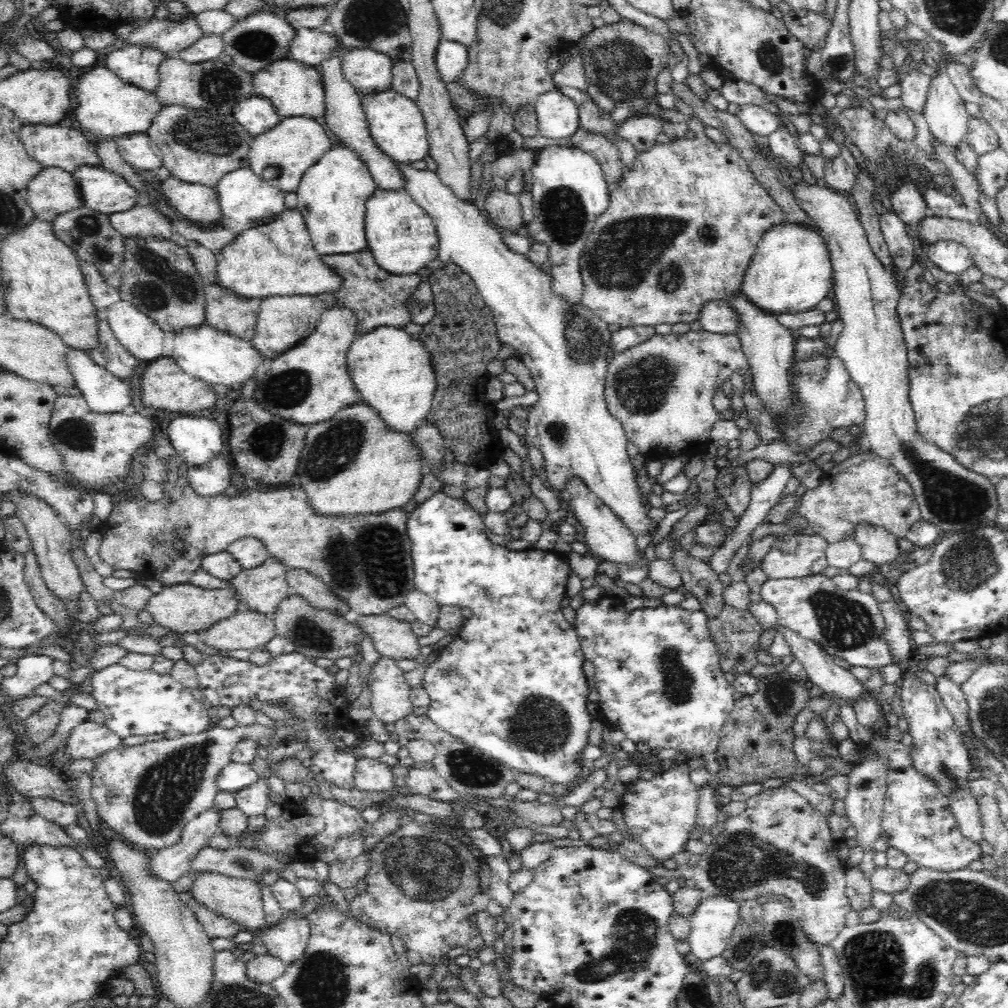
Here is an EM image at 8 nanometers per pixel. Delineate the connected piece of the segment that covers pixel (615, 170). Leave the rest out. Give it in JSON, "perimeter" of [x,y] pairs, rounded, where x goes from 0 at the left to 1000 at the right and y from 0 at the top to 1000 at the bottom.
{"perimeter":[[[577,127],[567,133],[566,140],[569,146],[586,153],[596,163],[599,177],[604,182],[613,181],[617,173],[617,158],[609,140]]]}

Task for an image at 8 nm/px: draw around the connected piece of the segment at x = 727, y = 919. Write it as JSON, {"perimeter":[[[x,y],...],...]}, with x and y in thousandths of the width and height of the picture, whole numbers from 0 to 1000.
{"perimeter":[[[723,888],[696,891],[685,911],[682,934],[692,952],[701,953],[718,944],[734,908],[734,898]]]}

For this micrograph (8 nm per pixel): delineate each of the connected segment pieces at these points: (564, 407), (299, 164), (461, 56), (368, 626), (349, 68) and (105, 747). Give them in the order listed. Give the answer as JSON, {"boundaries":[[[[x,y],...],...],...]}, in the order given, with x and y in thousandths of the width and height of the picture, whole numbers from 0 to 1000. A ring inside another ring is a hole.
{"boundaries":[[[[394,160],[394,165],[397,165],[398,169],[401,169],[401,174],[403,174],[403,190],[411,197],[411,201],[419,205],[433,222],[434,232],[436,235],[436,257],[440,262],[447,261],[453,263],[458,266],[458,270],[464,272],[468,276],[470,283],[472,283],[472,287],[474,287],[476,294],[481,299],[482,308],[487,310],[491,315],[495,338],[498,341],[505,341],[508,343],[508,345],[512,348],[511,354],[520,359],[526,367],[526,371],[531,379],[531,388],[533,389],[535,395],[531,401],[525,404],[525,412],[520,424],[522,425],[523,434],[526,435],[528,440],[539,450],[540,465],[538,466],[541,467],[542,470],[542,473],[539,475],[541,479],[544,479],[544,483],[550,488],[555,489],[556,486],[560,484],[563,474],[567,471],[572,471],[572,474],[575,474],[577,479],[580,479],[581,483],[583,483],[587,489],[591,490],[593,494],[597,496],[598,500],[601,501],[602,504],[605,504],[606,508],[609,508],[615,518],[621,521],[621,524],[624,526],[626,532],[632,534],[636,530],[640,530],[647,526],[652,518],[647,517],[647,515],[643,513],[643,505],[641,505],[638,501],[636,495],[637,492],[629,473],[628,458],[621,449],[623,435],[620,430],[620,425],[613,416],[606,413],[602,404],[602,399],[600,398],[600,373],[604,361],[604,350],[606,350],[606,336],[608,331],[608,329],[603,327],[603,321],[594,317],[593,313],[588,312],[588,310],[584,310],[581,304],[577,302],[573,304],[563,304],[557,296],[551,294],[551,292],[546,289],[546,280],[548,280],[548,277],[544,275],[542,264],[533,266],[521,253],[507,251],[507,249],[504,248],[503,244],[499,241],[498,230],[495,230],[497,228],[494,228],[492,224],[488,226],[488,224],[484,222],[482,214],[477,212],[475,206],[470,202],[465,202],[460,198],[456,199],[456,197],[452,196],[452,193],[448,192],[448,188],[446,188],[442,183],[438,182],[433,170],[427,170],[425,168],[412,168],[408,164],[406,165],[405,162],[401,163],[397,160]]],[[[280,117],[271,128],[257,133],[248,141],[247,166],[280,191],[294,190],[304,169],[330,145],[320,120],[314,117]]],[[[438,40],[433,50],[432,64],[440,81],[450,81],[463,65],[463,46]]],[[[384,609],[346,612],[349,618],[353,618],[361,629],[369,634],[376,651],[391,655],[399,653],[411,655],[417,649],[416,631],[410,628],[407,617],[389,613]]],[[[348,49],[341,56],[338,70],[360,96],[388,87],[390,64],[391,62],[384,54],[374,50]]],[[[89,714],[75,720],[64,733],[65,749],[70,754],[91,754],[118,739],[120,733],[107,720]]]]}

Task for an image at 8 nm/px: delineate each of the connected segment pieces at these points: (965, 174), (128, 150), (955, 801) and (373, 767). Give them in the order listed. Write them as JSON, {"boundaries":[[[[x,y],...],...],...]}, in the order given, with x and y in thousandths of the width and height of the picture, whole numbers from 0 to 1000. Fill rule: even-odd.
{"boundaries":[[[[926,136],[925,144],[928,148],[930,158],[938,163],[938,166],[944,174],[945,184],[953,192],[955,202],[958,205],[969,206],[970,212],[974,211],[968,175],[960,171],[956,164],[949,159],[948,153],[942,150],[941,146],[936,141],[933,141],[929,136]]],[[[146,132],[113,137],[123,160],[137,169],[155,169],[162,165],[162,151]]],[[[944,788],[943,803],[954,828],[962,836],[972,837],[975,833],[974,812],[969,794],[962,788]]],[[[356,752],[351,766],[351,781],[361,786],[383,786],[391,784],[390,765],[377,754]]]]}

